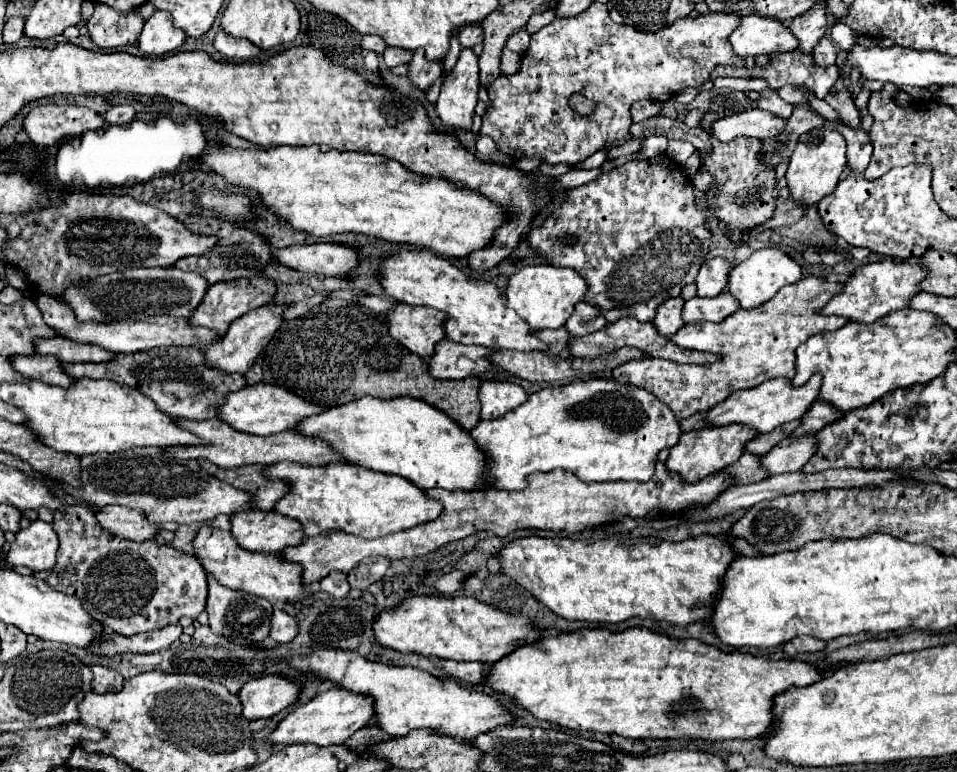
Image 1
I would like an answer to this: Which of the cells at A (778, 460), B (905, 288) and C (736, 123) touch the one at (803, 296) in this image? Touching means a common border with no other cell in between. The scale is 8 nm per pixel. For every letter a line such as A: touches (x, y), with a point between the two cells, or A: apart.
A: apart
B: touches (829, 301)
C: apart

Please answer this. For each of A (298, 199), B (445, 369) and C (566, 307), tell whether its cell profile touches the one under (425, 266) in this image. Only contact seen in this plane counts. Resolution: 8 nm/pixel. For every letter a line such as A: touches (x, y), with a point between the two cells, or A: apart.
A: touches (435, 253)
B: touches (469, 344)
C: touches (516, 313)

